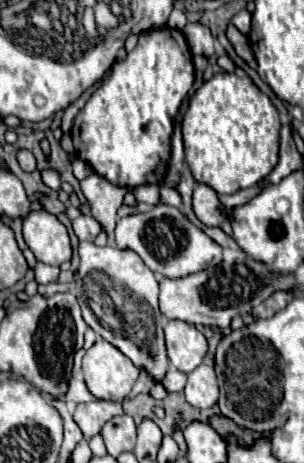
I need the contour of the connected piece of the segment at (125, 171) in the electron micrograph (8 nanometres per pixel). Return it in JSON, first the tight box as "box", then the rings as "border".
{"box":[72,28,194,188],"border":[[[162,28],[140,34],[136,48],[128,52],[124,62],[114,64],[110,80],[106,80],[106,84],[102,84],[78,112],[72,126],[72,140],[78,158],[88,162],[96,174],[122,188],[134,188],[140,184],[160,184],[166,176],[170,160],[170,136],[174,126],[172,120],[178,114],[178,108],[192,84],[194,66],[188,42],[182,32]]]}

